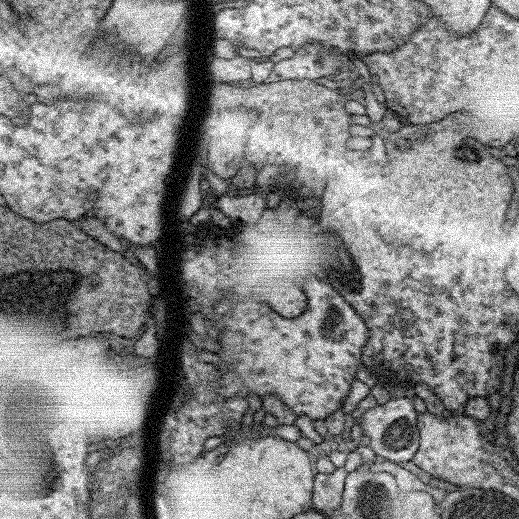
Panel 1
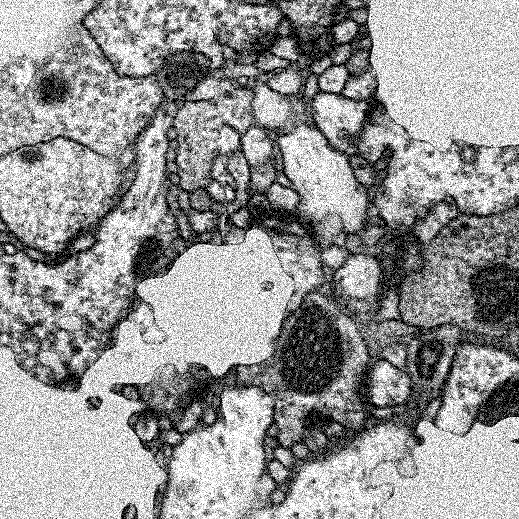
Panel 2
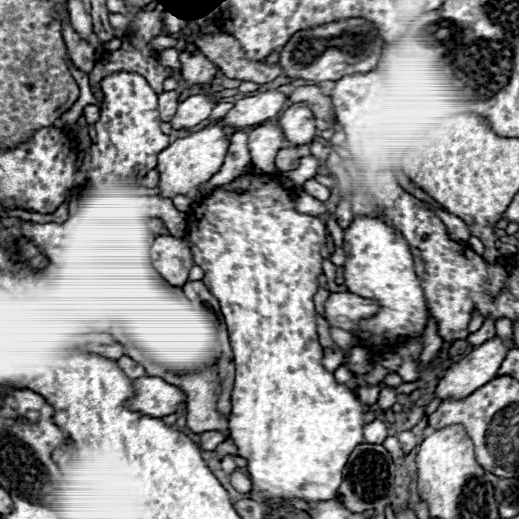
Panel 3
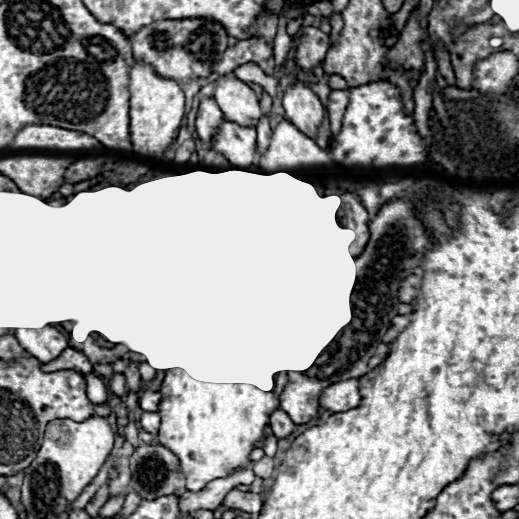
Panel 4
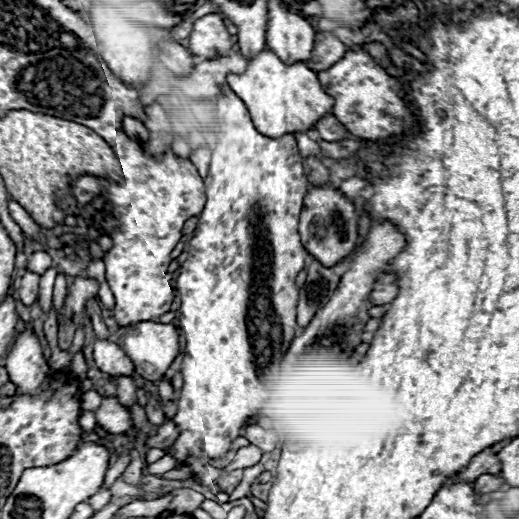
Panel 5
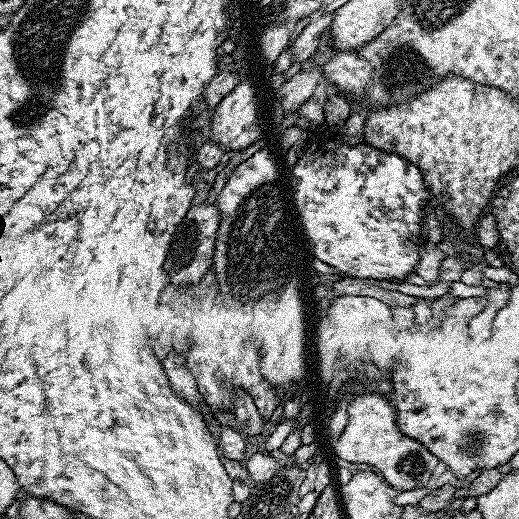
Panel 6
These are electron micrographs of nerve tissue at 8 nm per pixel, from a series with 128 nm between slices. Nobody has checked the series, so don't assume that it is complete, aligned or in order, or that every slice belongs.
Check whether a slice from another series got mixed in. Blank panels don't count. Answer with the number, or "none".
none

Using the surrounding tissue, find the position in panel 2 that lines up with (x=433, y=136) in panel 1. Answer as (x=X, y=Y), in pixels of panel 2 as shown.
(x=90, y=158)

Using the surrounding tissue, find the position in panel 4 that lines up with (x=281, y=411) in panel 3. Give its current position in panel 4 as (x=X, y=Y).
(x=232, y=402)

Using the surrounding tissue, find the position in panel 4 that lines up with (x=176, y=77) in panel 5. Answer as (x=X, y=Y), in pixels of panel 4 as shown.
(x=194, y=122)

